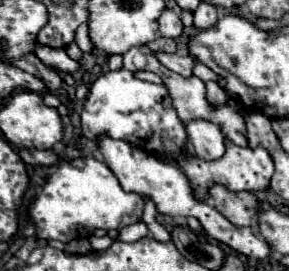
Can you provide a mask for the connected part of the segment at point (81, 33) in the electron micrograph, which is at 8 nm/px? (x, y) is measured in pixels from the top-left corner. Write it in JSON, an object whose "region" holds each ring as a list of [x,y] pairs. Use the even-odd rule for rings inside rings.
{"region":[[[83,22],[83,24],[77,28],[77,32],[75,32],[75,42],[77,42],[77,46],[79,46],[85,54],[95,52],[95,46],[93,46],[93,42],[91,42],[91,38],[89,38],[89,24],[87,24],[87,22]]]}

